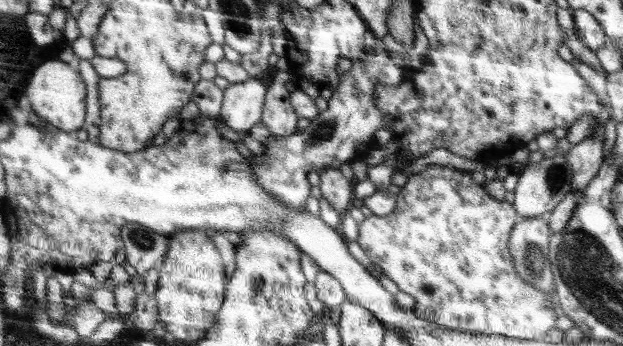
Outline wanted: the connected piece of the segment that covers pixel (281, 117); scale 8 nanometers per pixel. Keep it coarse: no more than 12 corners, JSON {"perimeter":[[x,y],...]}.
{"perimeter":[[283,69],[273,77],[261,119],[278,137],[299,133]]}

